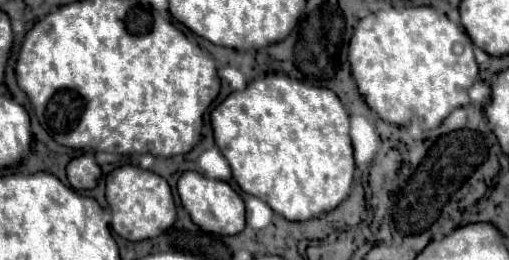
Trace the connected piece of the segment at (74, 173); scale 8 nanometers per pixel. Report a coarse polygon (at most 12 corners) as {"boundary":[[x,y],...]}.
{"boundary":[[93,153],[67,165],[69,185],[77,191],[93,189],[101,167]]}

